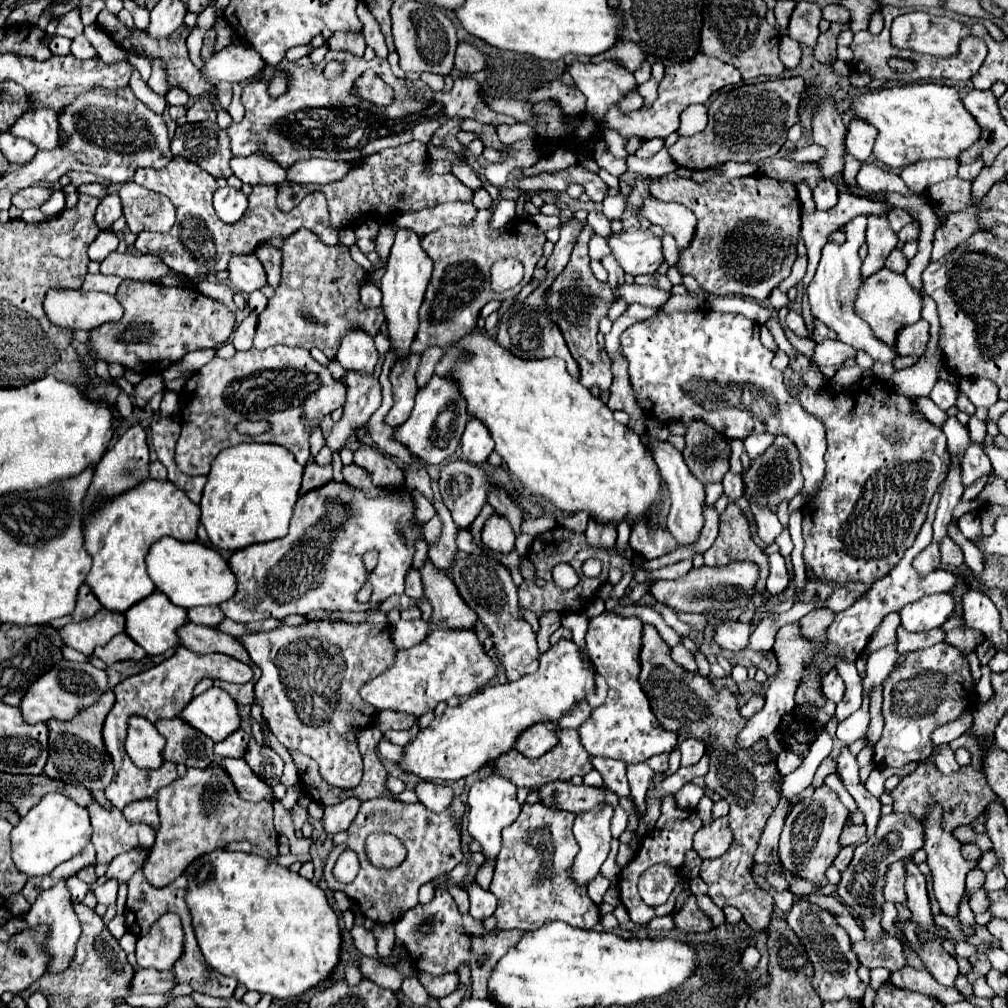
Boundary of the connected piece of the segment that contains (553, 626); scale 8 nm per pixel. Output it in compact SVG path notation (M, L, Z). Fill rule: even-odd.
M547 612L539 618L539 631L537 633L537 644L540 654L550 648L550 636L560 627L562 615L558 612Z

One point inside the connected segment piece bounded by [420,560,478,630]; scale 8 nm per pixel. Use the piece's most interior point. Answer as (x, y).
(448, 609)

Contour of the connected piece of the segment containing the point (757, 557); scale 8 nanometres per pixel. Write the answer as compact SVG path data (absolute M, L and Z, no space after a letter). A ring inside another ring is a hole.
M728 504L720 514L720 534L716 542L704 552L704 564L730 564L734 560L754 562L760 570L760 580L756 582L756 592L766 592L768 578L768 556L752 542L748 532L748 520L738 504Z

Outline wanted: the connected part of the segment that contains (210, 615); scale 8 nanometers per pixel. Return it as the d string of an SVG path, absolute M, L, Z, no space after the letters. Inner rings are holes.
M198 606L198 608L188 608L188 620L196 624L206 624L206 626L216 626L224 618L222 610L218 606Z

